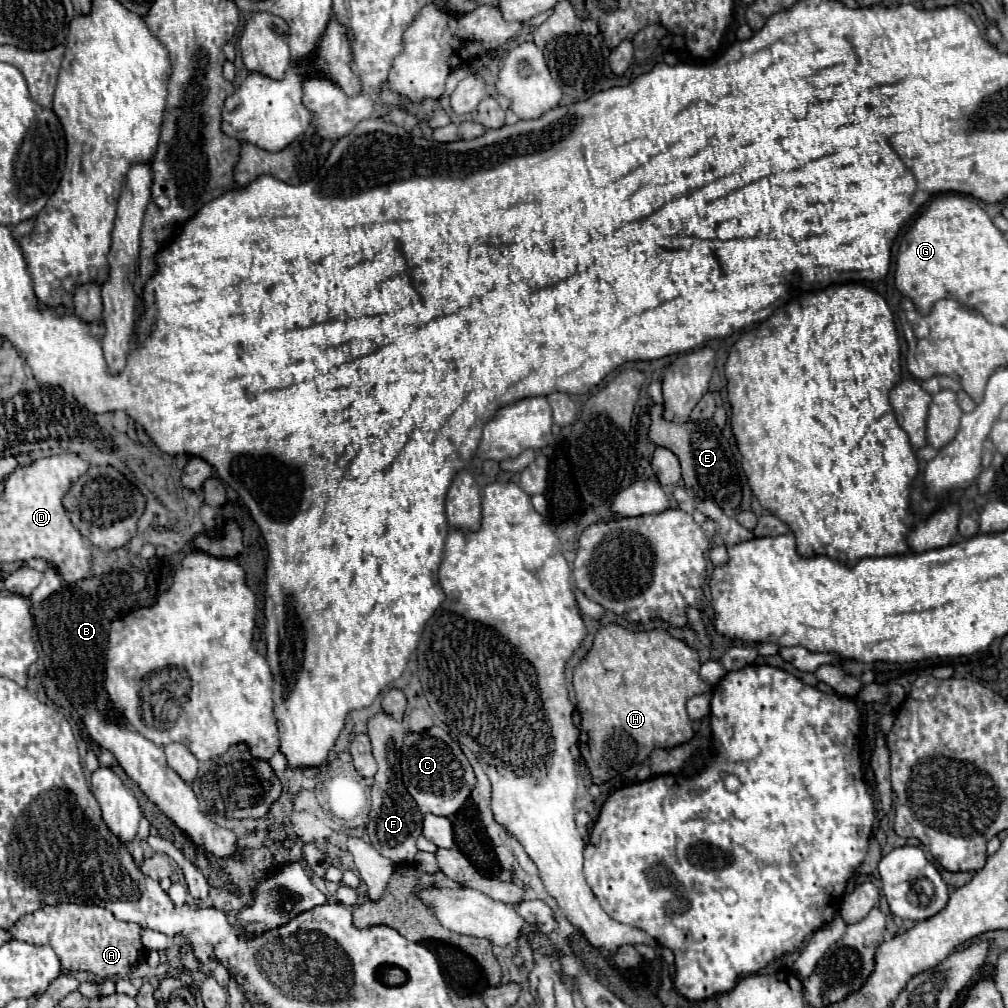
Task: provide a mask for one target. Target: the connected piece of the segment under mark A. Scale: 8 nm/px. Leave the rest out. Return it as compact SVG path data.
M58 904L44 906L34 914L22 916L10 934L16 940L30 944L50 944L58 954L62 968L66 972L88 970L102 978L126 976L136 966L144 962L144 948L140 942L140 926L130 922L120 922L108 910L100 906L78 906L78 904Z

